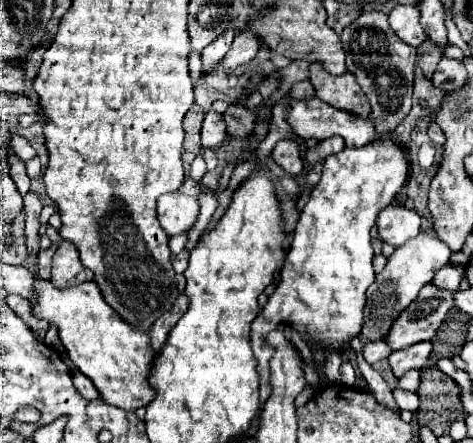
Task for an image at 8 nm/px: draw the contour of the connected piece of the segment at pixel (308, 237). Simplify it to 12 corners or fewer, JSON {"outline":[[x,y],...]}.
{"outline":[[391,139],[329,155],[251,327],[291,323],[329,355],[363,323],[371,229],[407,181]]}

